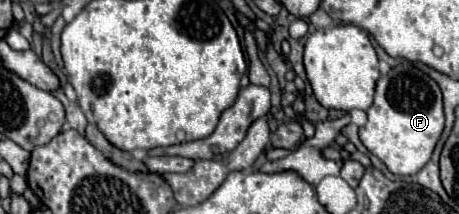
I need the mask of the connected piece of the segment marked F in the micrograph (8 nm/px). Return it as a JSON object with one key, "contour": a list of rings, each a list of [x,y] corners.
{"contour":[[[398,63],[390,69],[390,73],[380,75],[376,83],[376,95],[372,107],[368,109],[368,121],[360,127],[360,141],[392,173],[414,175],[432,157],[442,129],[442,93],[436,81],[422,73],[422,69],[414,63]]]}

